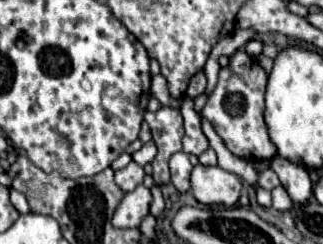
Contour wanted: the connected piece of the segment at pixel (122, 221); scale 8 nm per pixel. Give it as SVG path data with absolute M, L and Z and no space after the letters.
M143 184L137 186L133 192L123 196L119 208L115 210L113 226L117 226L117 228L139 228L143 218L149 216L151 202L153 202L151 190L145 188Z

